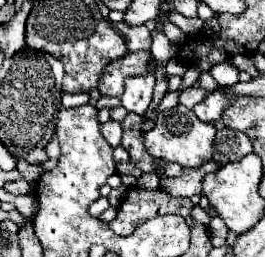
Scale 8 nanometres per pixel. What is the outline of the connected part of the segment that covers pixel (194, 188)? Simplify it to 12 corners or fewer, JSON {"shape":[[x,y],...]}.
{"shape":[[212,160],[200,168],[182,168],[180,176],[160,176],[160,190],[174,198],[200,194],[202,178],[220,166]]}

